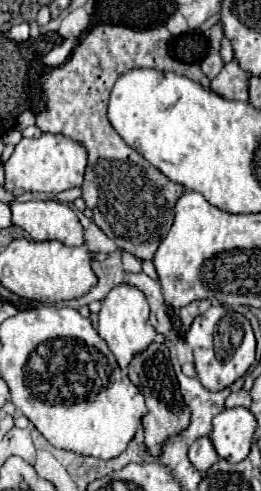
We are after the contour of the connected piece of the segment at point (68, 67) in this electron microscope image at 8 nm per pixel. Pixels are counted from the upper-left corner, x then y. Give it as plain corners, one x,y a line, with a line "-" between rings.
98,24
78,42
62,66
38,76
38,86
46,96
46,108
36,116
36,126
42,132
66,134
88,148
88,168
82,184
82,198
94,212
96,226
110,240
114,240
118,248
140,260
152,260
160,242
170,232
174,224
174,206
184,194
184,188
170,182
144,156
124,144
106,118
106,100
114,80
130,68
174,70
208,88
210,80
198,64
178,62
166,52
166,40
170,38
172,34
166,26
132,30
126,26

